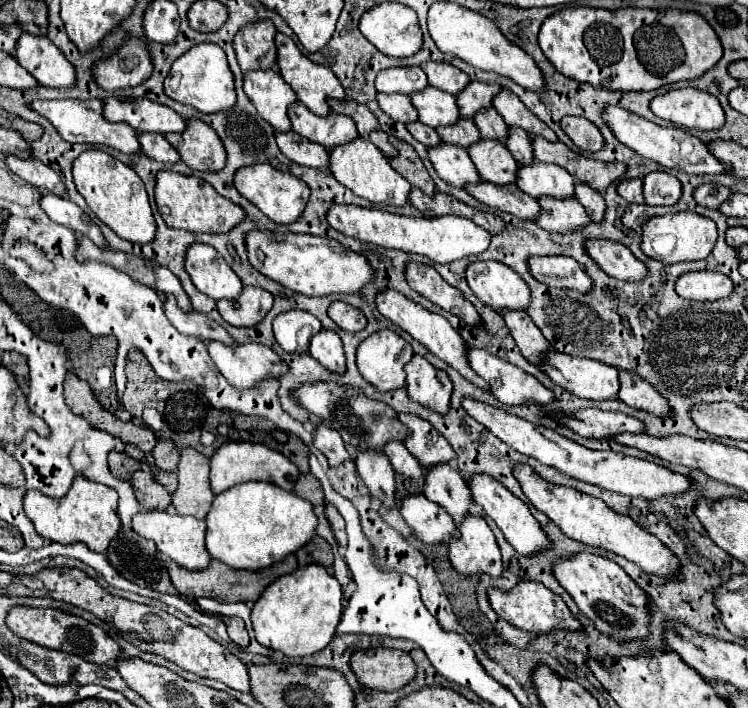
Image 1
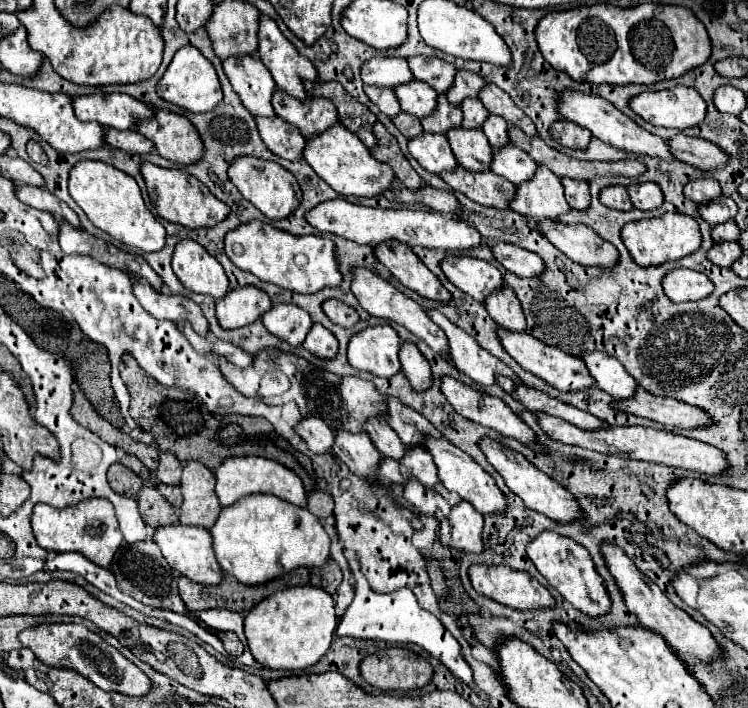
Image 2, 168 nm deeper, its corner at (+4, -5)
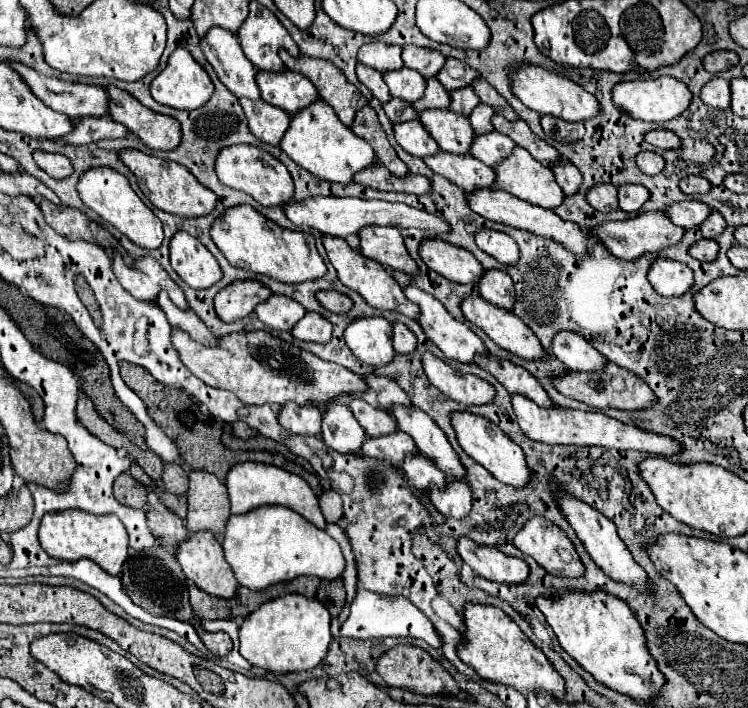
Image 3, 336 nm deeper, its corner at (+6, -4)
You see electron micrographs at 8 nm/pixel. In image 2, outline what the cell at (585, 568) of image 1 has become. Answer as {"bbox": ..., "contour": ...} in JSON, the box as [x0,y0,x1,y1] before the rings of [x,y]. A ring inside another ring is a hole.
{"bbox":[526,532,612,618],"contour":[[[542,532],[540,536],[536,536],[534,542],[528,544],[526,552],[528,558],[534,562],[534,566],[538,568],[538,572],[548,580],[548,584],[556,588],[576,610],[580,610],[590,618],[600,618],[610,612],[612,600],[608,588],[604,584],[604,578],[596,572],[590,552],[584,546],[556,532]]]}

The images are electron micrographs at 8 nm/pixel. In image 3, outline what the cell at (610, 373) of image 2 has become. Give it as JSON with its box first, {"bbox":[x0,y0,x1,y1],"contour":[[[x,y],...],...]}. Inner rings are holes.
{"bbox":[550,331,606,371],"contour":[[[560,331],[552,337],[550,351],[570,369],[570,371],[604,371],[606,357],[602,357],[584,337]]]}

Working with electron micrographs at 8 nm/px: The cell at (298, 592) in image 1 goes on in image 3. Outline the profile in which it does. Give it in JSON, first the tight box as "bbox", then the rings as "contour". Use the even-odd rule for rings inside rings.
{"bbox":[240,595,330,673],"contour":[[[286,595],[268,601],[250,613],[240,627],[240,655],[250,665],[272,673],[306,671],[316,667],[326,657],[330,641],[328,609],[320,601],[304,595]]]}

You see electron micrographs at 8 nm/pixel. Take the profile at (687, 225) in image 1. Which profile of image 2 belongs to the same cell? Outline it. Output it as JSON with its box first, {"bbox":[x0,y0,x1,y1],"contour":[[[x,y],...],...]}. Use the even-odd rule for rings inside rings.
{"bbox":[622,212,702,266],"contour":[[[672,212],[660,218],[648,218],[626,224],[622,228],[622,240],[630,250],[634,262],[638,262],[640,266],[662,266],[664,262],[680,260],[698,250],[698,246],[702,244],[702,234],[698,222],[692,216]]]}

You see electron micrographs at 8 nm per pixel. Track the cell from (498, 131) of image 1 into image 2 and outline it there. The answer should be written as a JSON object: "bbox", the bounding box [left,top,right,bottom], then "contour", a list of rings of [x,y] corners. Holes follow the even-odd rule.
{"bbox":[462,98,488,130],"contour":[[[468,98],[466,102],[462,102],[462,112],[464,112],[462,128],[466,128],[466,130],[482,128],[482,122],[486,122],[486,118],[488,118],[488,112],[484,110],[484,106],[478,98]]]}

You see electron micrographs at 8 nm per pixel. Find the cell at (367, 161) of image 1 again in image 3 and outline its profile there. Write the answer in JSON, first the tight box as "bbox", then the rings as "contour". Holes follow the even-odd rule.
{"bbox":[280,99,376,185],"contour":[[[318,99],[310,105],[310,109],[300,109],[300,113],[292,115],[288,133],[284,133],[280,139],[280,149],[316,177],[342,185],[352,183],[356,171],[362,171],[376,161],[372,147],[364,139],[356,137],[348,127],[344,127],[334,109],[324,99]]]}

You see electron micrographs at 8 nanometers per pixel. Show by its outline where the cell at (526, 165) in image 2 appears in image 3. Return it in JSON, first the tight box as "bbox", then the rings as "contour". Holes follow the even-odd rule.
{"bbox":[472,131,516,167],"contour":[[[492,131],[488,135],[476,135],[476,141],[472,141],[472,157],[480,159],[488,167],[494,167],[512,153],[514,145],[516,143],[510,137],[498,131]]]}

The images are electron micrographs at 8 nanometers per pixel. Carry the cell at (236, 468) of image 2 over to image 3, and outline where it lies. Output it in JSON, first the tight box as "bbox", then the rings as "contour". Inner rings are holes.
{"bbox":[226,461,326,529],"contour":[[[254,461],[236,465],[228,473],[226,487],[228,487],[228,495],[230,495],[234,515],[248,513],[248,511],[252,511],[256,507],[262,507],[262,505],[282,505],[282,507],[288,507],[288,509],[296,511],[298,515],[302,515],[306,521],[310,521],[318,529],[326,529],[326,521],[322,517],[318,497],[314,495],[310,485],[302,477],[298,477],[294,473],[288,473],[280,467],[254,463]]]}

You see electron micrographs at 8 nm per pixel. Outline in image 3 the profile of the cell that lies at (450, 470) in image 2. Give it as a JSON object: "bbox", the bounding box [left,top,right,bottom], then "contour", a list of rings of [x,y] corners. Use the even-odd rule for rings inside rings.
{"bbox":[392,405,466,479],"contour":[[[396,405],[396,409],[392,409],[392,415],[398,423],[398,429],[408,433],[414,439],[418,451],[430,457],[446,473],[448,479],[466,477],[466,471],[460,465],[460,459],[450,447],[446,435],[438,429],[438,425],[424,411],[416,407]]]}

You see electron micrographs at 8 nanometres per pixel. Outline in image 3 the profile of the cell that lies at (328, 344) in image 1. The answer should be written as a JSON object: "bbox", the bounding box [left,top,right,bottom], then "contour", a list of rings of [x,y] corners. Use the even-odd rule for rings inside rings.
{"bbox":[292,313,332,343],"contour":[[[306,313],[292,329],[292,335],[300,341],[314,341],[314,343],[328,343],[332,337],[332,323],[324,319],[320,313]]]}

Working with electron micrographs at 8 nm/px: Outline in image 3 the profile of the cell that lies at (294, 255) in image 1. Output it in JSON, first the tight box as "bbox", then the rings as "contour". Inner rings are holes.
{"bbox":[210,205,326,283],"contour":[[[236,205],[232,209],[226,209],[220,219],[214,219],[210,237],[234,267],[250,269],[282,283],[304,283],[326,273],[326,265],[318,255],[314,237],[310,233],[284,229],[260,215],[252,205]]]}

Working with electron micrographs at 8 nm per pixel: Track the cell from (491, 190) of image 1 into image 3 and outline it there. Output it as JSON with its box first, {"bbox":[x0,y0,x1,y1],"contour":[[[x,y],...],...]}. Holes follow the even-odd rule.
{"bbox":[424,151,494,191],"contour":[[[438,151],[434,157],[424,157],[424,163],[438,175],[446,177],[454,185],[464,191],[472,191],[474,187],[488,189],[494,183],[492,167],[484,165],[482,161],[474,159],[472,155],[460,157],[456,153]]]}

